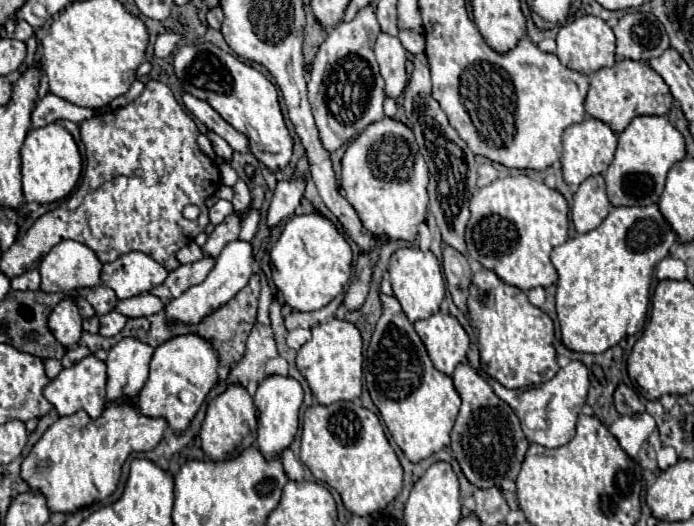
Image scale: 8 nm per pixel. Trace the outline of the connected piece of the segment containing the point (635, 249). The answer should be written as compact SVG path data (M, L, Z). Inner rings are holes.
M654 203L646 207L612 207L596 229L556 247L550 259L560 275L556 313L562 343L574 351L604 353L628 335L638 333L648 315L652 271L656 263L668 257L676 239L670 223Z

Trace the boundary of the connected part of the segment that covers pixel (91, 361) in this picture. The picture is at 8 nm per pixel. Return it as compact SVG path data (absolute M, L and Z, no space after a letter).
M88 355L82 361L74 363L68 369L62 369L44 389L44 397L56 407L58 415L72 415L78 409L84 409L92 419L96 419L106 403L106 363L100 361L96 355Z

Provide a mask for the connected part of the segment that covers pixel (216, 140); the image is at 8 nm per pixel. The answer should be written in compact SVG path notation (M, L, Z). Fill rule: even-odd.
M206 131L206 137L210 139L214 153L216 153L218 157L222 157L224 161L230 161L230 157L232 157L232 147L230 147L222 137L218 137L214 131Z

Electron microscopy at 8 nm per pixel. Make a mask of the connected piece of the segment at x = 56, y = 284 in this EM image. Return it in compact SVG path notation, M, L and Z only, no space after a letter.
M62 241L50 249L42 259L40 271L40 289L46 293L70 293L78 289L88 289L100 285L102 263L82 243Z

